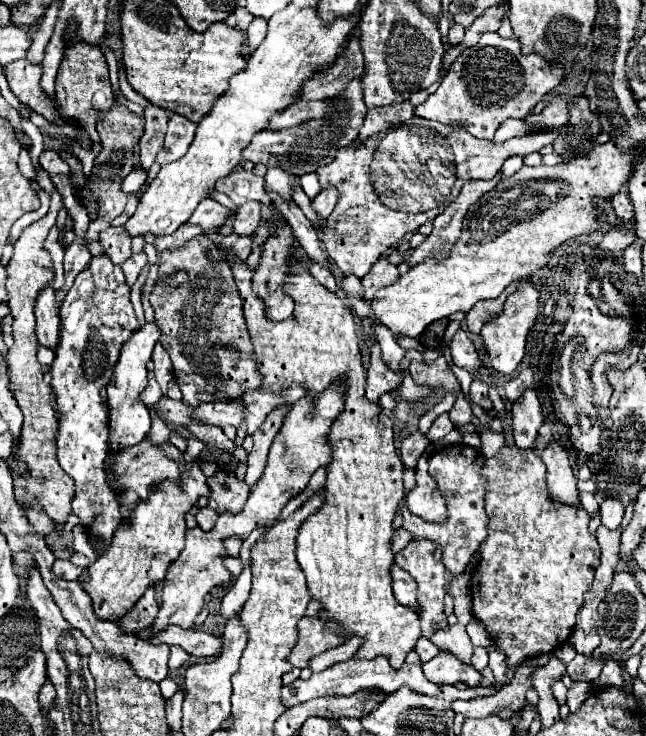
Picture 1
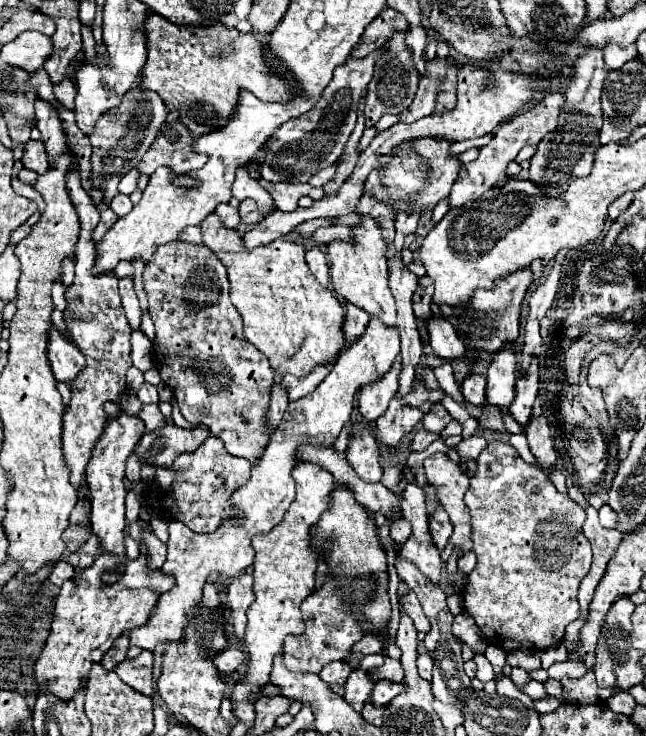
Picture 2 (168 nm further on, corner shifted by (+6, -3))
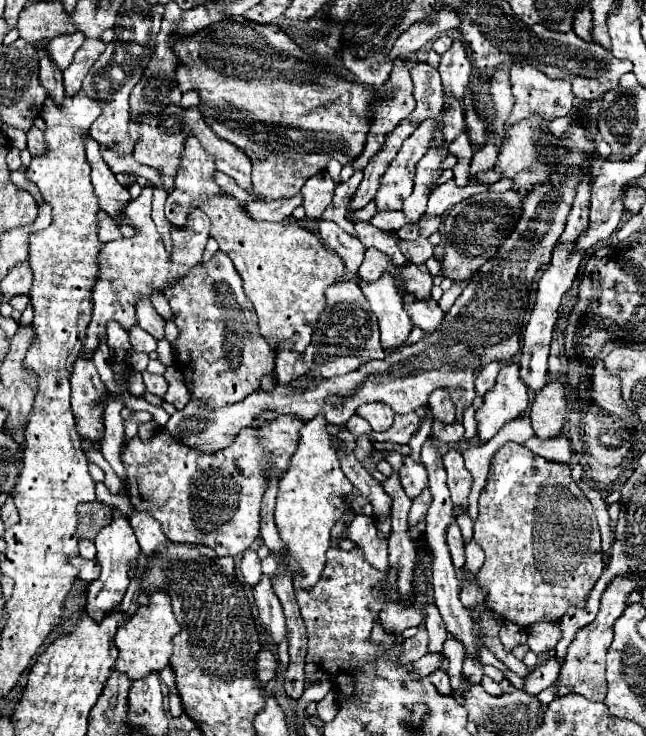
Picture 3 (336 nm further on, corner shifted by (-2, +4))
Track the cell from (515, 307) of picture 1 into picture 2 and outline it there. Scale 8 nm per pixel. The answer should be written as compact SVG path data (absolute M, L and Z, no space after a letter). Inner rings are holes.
M506 345L502 351L492 355L486 385L486 403L498 409L508 409L514 399L516 383L516 353L514 345Z

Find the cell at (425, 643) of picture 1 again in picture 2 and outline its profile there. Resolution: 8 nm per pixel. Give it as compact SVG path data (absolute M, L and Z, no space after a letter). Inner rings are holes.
M422 653L418 657L418 673L420 673L420 677L426 679L426 681L432 681L432 667L434 667L432 657L428 653Z

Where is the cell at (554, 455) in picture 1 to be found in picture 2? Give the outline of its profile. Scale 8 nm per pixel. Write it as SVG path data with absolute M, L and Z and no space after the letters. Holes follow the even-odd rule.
M532 415L530 423L526 423L526 427L524 427L524 433L528 437L530 451L534 453L538 463L542 463L542 467L546 471L554 469L556 467L556 451L554 451L554 443L550 437L550 427L548 427L546 415Z

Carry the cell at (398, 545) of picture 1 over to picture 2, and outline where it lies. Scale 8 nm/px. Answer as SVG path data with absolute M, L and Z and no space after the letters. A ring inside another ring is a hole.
M396 519L396 521L392 521L392 525L390 525L390 537L398 543L398 545L402 545L404 541L408 541L408 535L412 533L412 527L408 527L408 521L406 519Z

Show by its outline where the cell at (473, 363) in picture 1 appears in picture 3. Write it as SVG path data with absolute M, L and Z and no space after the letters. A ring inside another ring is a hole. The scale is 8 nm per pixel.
M414 300L412 304L406 304L404 308L410 314L414 326L422 328L428 334L438 330L440 324L444 322L444 316L446 316L436 300Z

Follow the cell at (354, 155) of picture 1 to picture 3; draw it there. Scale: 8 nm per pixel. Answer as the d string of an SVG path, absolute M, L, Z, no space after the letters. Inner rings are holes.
M382 272L382 276L374 282L358 278L358 284L370 304L370 310L378 318L382 348L390 352L390 348L406 342L412 330L412 322L404 312L404 300L396 288L394 276L390 272Z

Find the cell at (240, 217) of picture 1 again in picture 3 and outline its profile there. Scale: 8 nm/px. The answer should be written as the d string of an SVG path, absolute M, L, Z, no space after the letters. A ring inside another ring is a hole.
M236 16L236 22L206 26L196 34L174 34L170 46L180 60L176 66L176 82L180 92L196 90L200 94L204 122L220 138L236 144L252 158L252 182L258 202L298 196L310 176L326 170L328 158L336 158L344 164L348 156L356 158L362 152L372 120L370 102L374 94L360 84L346 82L344 78L330 74L322 68L320 60L296 46L280 26L256 24L244 16ZM314 112L320 112L320 120L302 120Z

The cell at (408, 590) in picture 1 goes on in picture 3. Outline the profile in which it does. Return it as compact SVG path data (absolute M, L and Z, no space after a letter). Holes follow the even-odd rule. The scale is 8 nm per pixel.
M428 604L424 608L424 626L430 636L430 644L428 644L430 652L440 652L442 644L446 640L446 628L444 628L444 620L434 604Z

